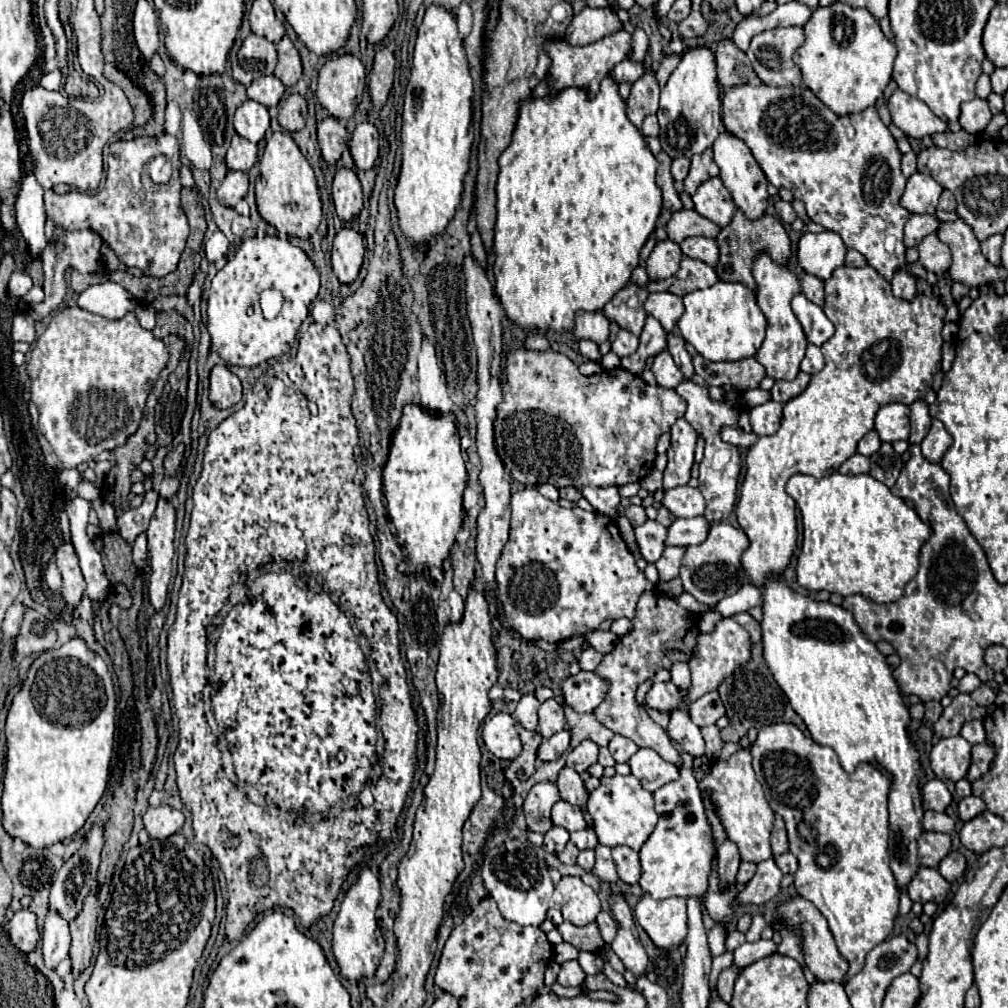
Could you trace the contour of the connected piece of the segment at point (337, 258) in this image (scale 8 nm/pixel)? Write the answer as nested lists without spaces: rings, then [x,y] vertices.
[[[343,227],[333,241],[331,249],[331,265],[333,273],[341,283],[353,283],[359,277],[359,269],[363,265],[363,255],[365,255],[365,243],[363,237],[351,229]]]

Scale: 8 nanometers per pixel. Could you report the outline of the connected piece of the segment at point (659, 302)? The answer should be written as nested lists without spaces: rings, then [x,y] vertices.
[[[649,293],[645,301],[645,311],[659,319],[665,331],[673,331],[685,309],[681,297],[673,293]]]

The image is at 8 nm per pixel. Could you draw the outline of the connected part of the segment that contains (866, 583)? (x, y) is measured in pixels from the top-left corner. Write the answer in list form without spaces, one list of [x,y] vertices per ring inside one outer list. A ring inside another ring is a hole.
[[[833,473],[821,479],[815,479],[811,475],[793,475],[787,483],[787,493],[795,499],[801,515],[803,515],[803,549],[801,555],[797,559],[797,583],[801,587],[805,587],[807,591],[829,591],[829,593],[837,593],[837,595],[863,595],[865,599],[873,601],[873,603],[891,603],[903,597],[903,589],[907,585],[907,581],[911,581],[917,573],[919,567],[919,551],[923,547],[923,543],[929,539],[929,527],[927,523],[923,523],[919,519],[919,515],[897,495],[891,493],[891,489],[887,485],[883,485],[881,481],[873,479],[871,475],[841,475],[841,473]]]

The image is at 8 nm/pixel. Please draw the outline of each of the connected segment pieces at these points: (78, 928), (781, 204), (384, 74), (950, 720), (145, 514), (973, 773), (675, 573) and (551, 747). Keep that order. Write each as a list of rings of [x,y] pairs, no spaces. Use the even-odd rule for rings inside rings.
[[[93,885],[89,895],[83,901],[83,909],[77,913],[77,917],[69,923],[71,925],[71,965],[73,973],[79,973],[85,969],[93,955],[93,943],[95,943],[95,929],[97,929],[97,913],[99,913],[99,885]]]
[[[777,201],[777,203],[775,203],[775,211],[777,211],[777,215],[781,217],[781,221],[785,221],[785,223],[793,223],[793,221],[797,219],[795,209],[793,209],[791,203],[787,203],[787,201]]]
[[[381,49],[375,55],[373,69],[369,73],[369,93],[375,109],[381,109],[389,97],[389,91],[393,87],[393,75],[395,75],[395,57],[389,49]]]
[[[967,693],[953,697],[951,705],[943,709],[941,717],[931,725],[937,737],[955,737],[961,725],[973,717],[987,717],[987,709],[979,707]]]
[[[149,489],[145,491],[143,495],[143,503],[141,507],[137,509],[131,509],[127,513],[123,513],[119,519],[117,519],[117,527],[119,527],[119,535],[123,539],[127,539],[129,543],[135,541],[135,537],[147,529],[153,513],[155,513],[155,505],[157,505],[157,491],[155,489]]]
[[[983,741],[983,743],[973,745],[971,755],[973,755],[973,759],[971,759],[971,767],[969,767],[967,779],[975,781],[975,779],[983,777],[991,769],[993,759],[995,759],[995,747],[993,747],[991,741]]]
[[[665,547],[661,559],[655,563],[655,567],[659,571],[659,581],[671,581],[671,579],[679,577],[679,567],[681,567],[683,555],[685,555],[683,547]]]
[[[563,729],[561,733],[555,733],[549,739],[543,739],[541,747],[537,749],[537,759],[539,761],[557,761],[569,747],[569,731]]]

